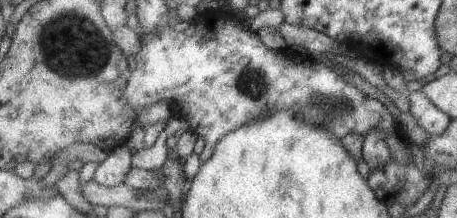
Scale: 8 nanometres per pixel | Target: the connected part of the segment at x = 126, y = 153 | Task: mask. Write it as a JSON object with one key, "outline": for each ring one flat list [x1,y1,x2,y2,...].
{"outline":[[124,145,108,153,108,158,97,166,93,179,102,186,115,187,124,183,132,169,132,152]]}

